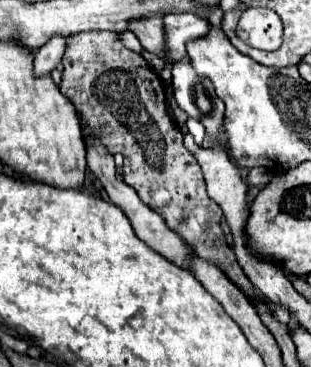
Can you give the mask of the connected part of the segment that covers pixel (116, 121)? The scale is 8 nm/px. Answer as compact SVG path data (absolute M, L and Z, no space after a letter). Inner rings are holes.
M78 32L68 38L66 52L62 56L64 72L62 72L62 84L60 92L76 106L76 112L82 120L82 134L86 140L96 138L102 146L106 147L112 155L116 153L124 156L124 182L132 186L140 200L158 212L170 230L174 230L188 246L192 246L194 254L208 260L210 264L218 266L232 284L236 284L244 294L252 296L254 286L242 272L240 264L236 262L234 250L226 244L226 238L220 230L220 218L222 208L206 194L206 180L202 176L202 170L192 158L192 154L182 144L182 132L180 128L170 120L166 112L166 92L160 84L162 78L148 66L148 62L128 50L116 32ZM104 126L112 130L112 134L104 134Z

